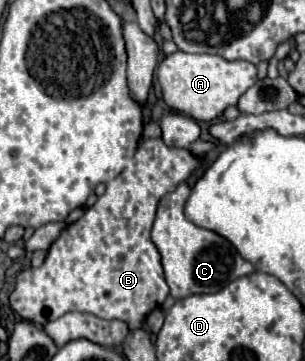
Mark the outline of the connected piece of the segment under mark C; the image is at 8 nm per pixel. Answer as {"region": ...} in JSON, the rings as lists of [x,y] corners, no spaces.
{"region":[[[180,183],[172,193],[166,193],[160,199],[152,227],[152,241],[160,251],[166,283],[174,299],[184,299],[194,293],[216,293],[224,289],[224,285],[254,271],[254,265],[242,259],[230,241],[186,219],[184,205],[188,201],[188,193],[188,183]]]}

